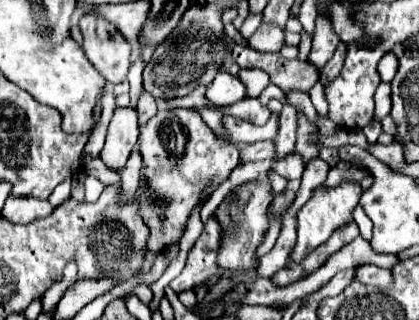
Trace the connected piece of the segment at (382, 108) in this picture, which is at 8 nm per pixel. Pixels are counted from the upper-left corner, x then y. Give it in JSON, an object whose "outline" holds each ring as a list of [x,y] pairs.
{"outline":[[[380,82],[378,90],[374,94],[374,102],[376,102],[374,118],[382,120],[386,114],[390,114],[390,84],[388,82]]]}

